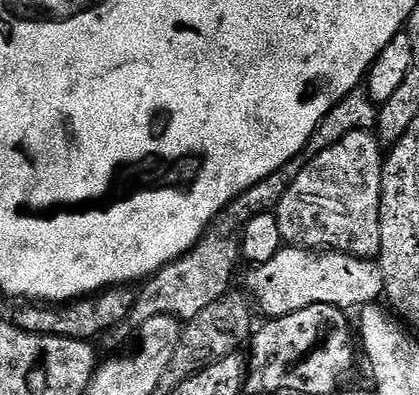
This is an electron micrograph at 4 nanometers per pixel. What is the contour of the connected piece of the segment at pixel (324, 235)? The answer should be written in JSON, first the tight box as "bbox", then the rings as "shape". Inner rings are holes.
{"bbox":[276,132,383,260],"shape":[[[373,132],[347,134],[335,146],[327,146],[291,182],[276,206],[282,241],[295,248],[345,252],[364,260],[380,257],[382,163],[383,145]]]}

